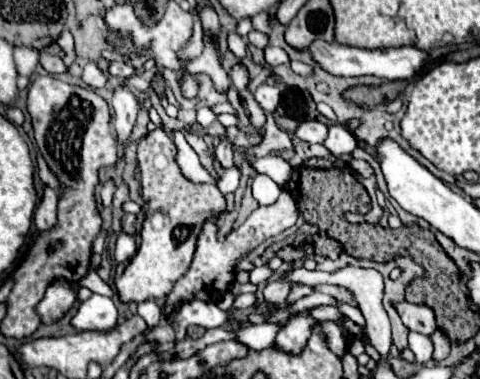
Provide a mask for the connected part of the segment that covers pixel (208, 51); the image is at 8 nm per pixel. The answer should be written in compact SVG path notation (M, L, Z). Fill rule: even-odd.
M203 29L203 53L191 61L187 65L187 69L191 73L205 73L209 75L213 87L219 91L219 93L227 93L229 87L231 87L231 79L229 75L225 73L223 65L221 65L221 49L219 49L219 41L211 39L209 33Z

